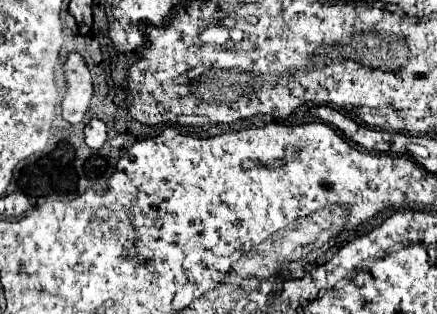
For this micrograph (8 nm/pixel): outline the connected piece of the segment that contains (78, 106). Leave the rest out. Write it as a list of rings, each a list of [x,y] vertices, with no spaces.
[[[71,52],[65,62],[67,76],[67,96],[63,100],[63,118],[71,124],[79,124],[89,108],[89,100],[93,94],[91,74],[87,70],[81,54]]]

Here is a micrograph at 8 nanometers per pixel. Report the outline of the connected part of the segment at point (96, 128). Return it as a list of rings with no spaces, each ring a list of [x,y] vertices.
[[[97,118],[89,120],[87,126],[85,126],[85,144],[89,148],[101,148],[103,142],[105,142],[105,124]]]

